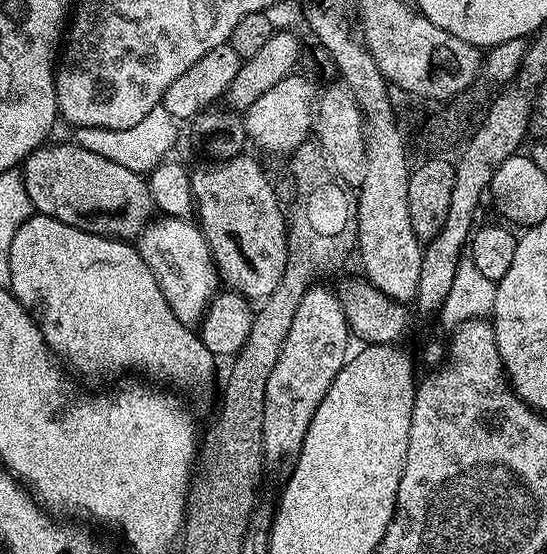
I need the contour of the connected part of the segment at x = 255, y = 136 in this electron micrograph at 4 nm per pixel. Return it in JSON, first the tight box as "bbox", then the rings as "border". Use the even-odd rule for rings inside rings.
{"bbox":[243,74,318,154],"border":[[[293,74],[282,78],[278,86],[266,90],[254,106],[243,113],[244,131],[264,152],[284,152],[291,154],[302,142],[306,142],[314,132],[314,105],[318,100],[318,88],[306,77]]]}

